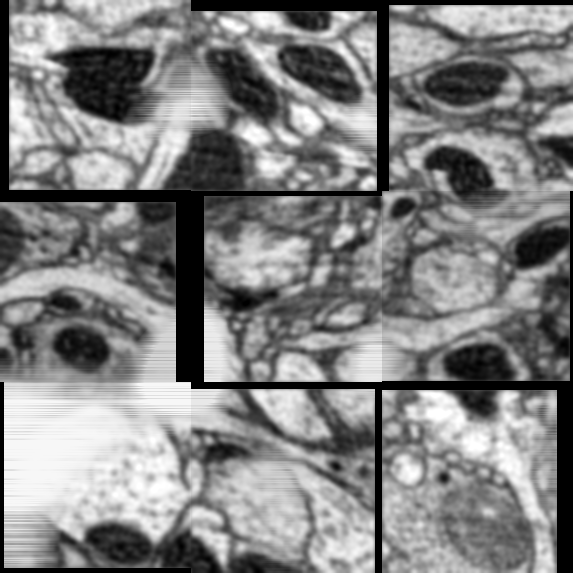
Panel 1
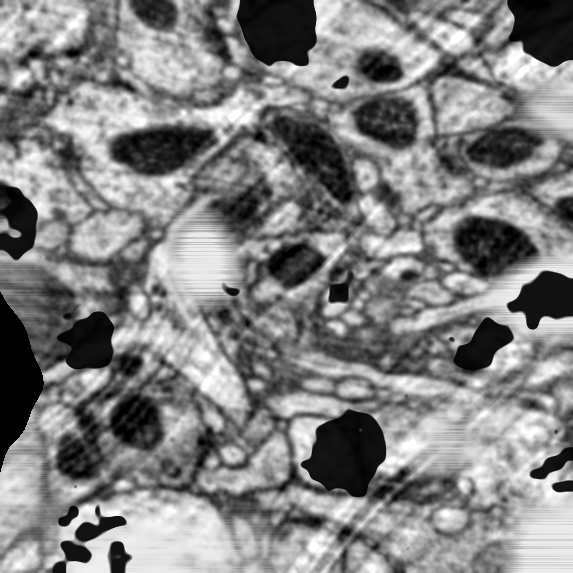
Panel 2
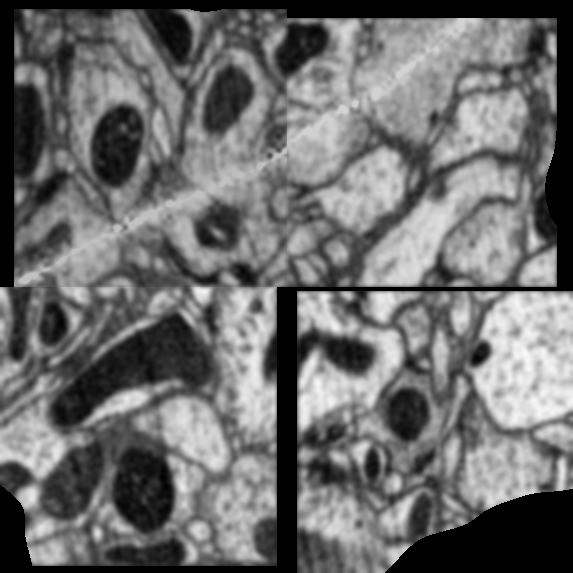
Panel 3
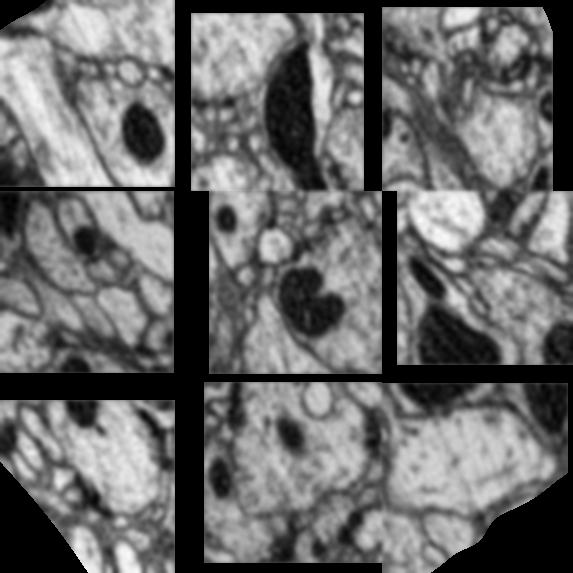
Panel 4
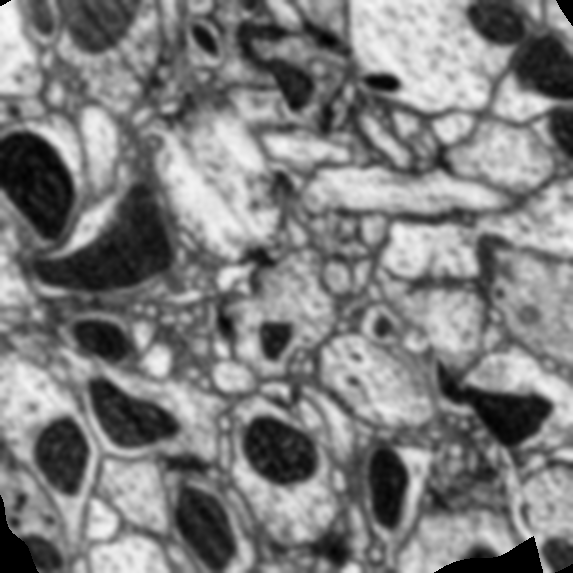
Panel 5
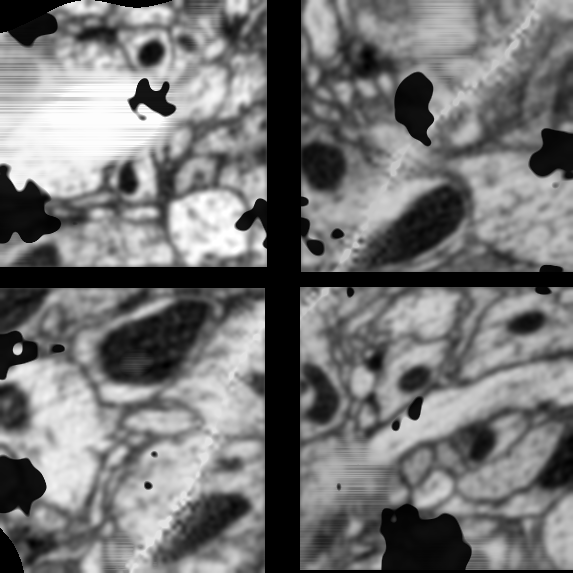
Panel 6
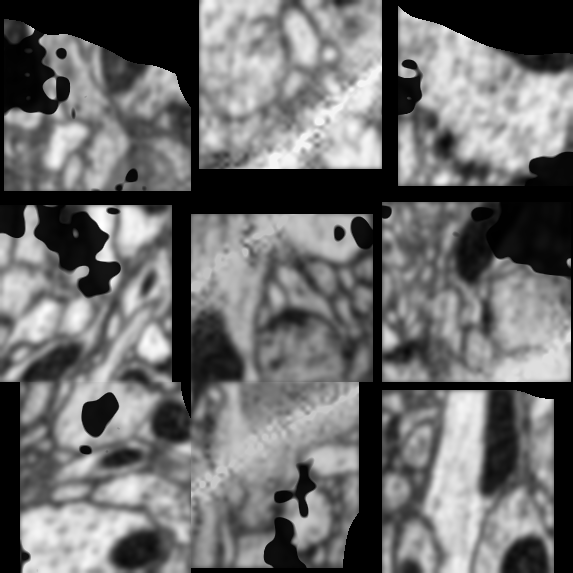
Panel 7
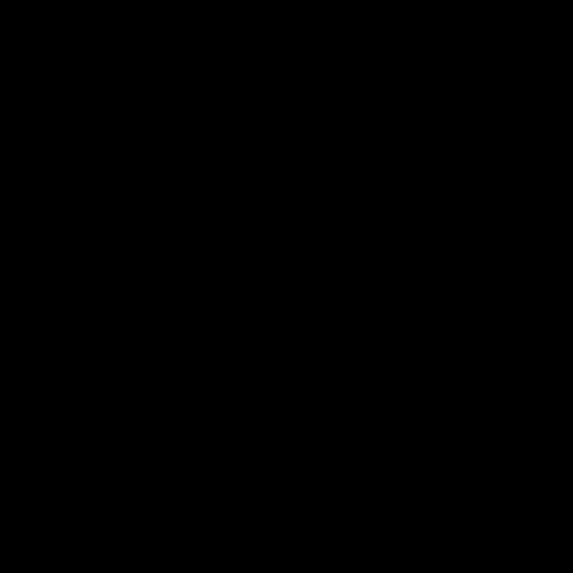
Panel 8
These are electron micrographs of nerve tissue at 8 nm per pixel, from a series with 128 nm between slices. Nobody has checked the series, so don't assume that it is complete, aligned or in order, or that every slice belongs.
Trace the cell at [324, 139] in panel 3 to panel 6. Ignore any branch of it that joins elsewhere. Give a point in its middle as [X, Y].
[315, 182]

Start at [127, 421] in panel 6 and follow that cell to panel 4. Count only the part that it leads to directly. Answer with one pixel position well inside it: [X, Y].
[368, 391]

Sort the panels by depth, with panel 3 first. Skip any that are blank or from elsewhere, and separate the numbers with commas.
3, 5, 1, 2, 7, 4, 6

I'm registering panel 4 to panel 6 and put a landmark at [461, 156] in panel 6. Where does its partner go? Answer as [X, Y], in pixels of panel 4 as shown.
[307, 38]

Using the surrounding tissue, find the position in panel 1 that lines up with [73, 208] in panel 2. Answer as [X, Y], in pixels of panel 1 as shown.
[52, 145]

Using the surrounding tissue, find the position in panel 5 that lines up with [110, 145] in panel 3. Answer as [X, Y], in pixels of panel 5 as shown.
[268, 454]

